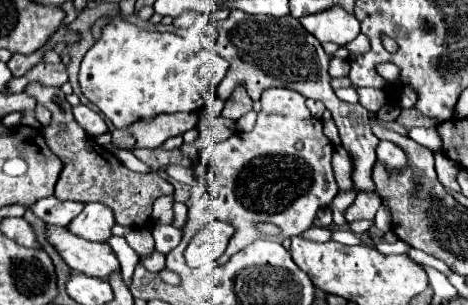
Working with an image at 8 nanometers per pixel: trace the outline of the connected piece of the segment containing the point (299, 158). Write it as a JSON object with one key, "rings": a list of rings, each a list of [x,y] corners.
{"rings":[[[281,87],[265,89],[265,93],[261,95],[261,111],[257,113],[257,123],[253,131],[249,133],[235,131],[227,141],[215,145],[213,149],[213,165],[217,167],[217,179],[219,179],[219,195],[215,195],[215,203],[219,205],[213,207],[213,195],[209,195],[207,221],[219,219],[235,227],[235,235],[231,237],[225,257],[235,255],[243,247],[263,237],[253,227],[257,221],[275,223],[281,229],[281,235],[275,237],[275,241],[279,243],[283,243],[283,239],[301,235],[305,229],[309,229],[317,217],[317,211],[329,207],[339,191],[331,171],[331,153],[333,153],[333,143],[325,137],[321,119],[315,119],[309,113],[303,95]]]}

